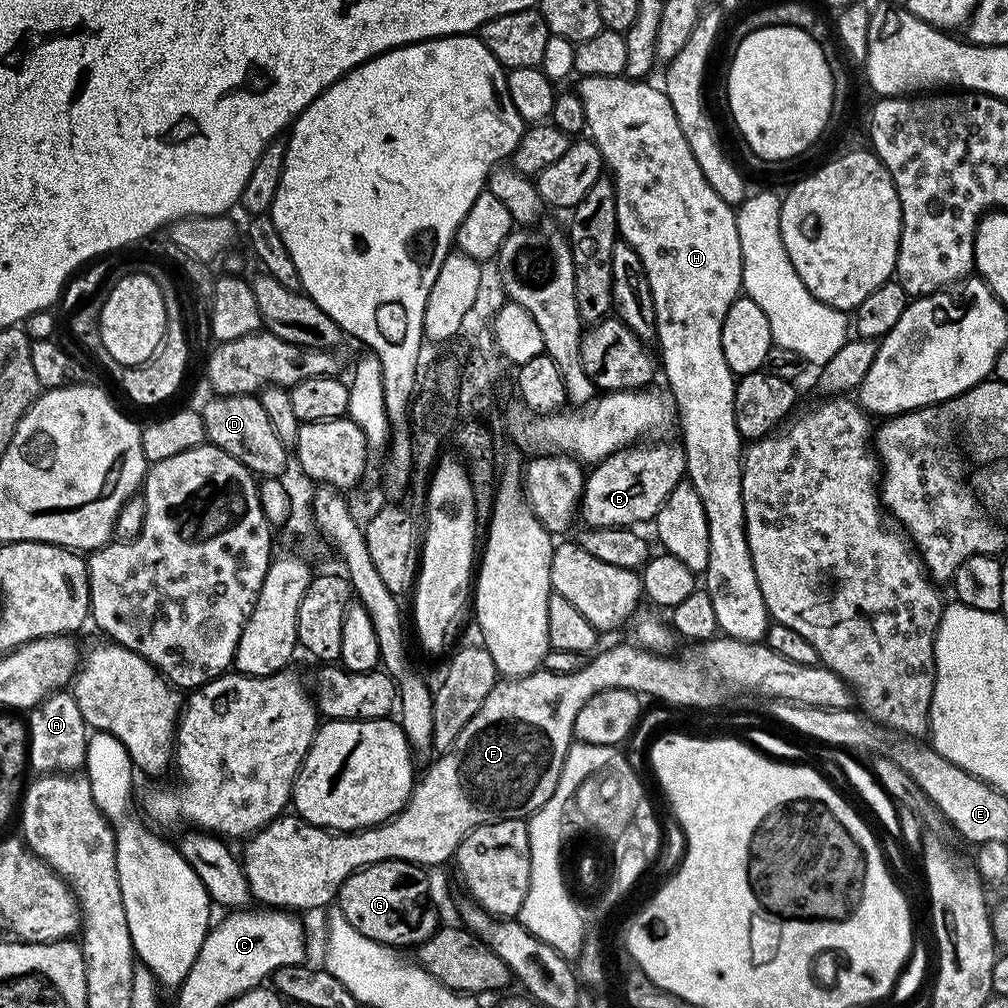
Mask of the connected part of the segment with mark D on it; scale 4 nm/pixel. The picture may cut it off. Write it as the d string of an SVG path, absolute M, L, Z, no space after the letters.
M213 395L211 399L205 402L200 412L207 443L238 458L238 462L246 465L257 477L283 477L283 472L288 468L288 460L290 464L290 452L282 446L282 442L278 442L278 434L274 434L274 426L270 426L270 418L262 408L259 395Z

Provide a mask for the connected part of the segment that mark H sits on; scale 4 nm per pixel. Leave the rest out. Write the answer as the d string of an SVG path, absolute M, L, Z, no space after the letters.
M580 76L578 91L582 98L582 106L586 109L586 132L592 143L598 146L605 165L612 168L611 175L616 185L616 201L618 202L619 239L625 240L632 249L642 258L642 266L646 270L646 278L650 282L650 294L654 298L656 311L656 340L660 344L659 359L662 361L662 376L668 379L667 391L674 397L678 411L678 428L684 431L682 447L685 454L687 468L686 480L693 490L702 498L702 510L706 510L706 522L710 534L710 554L702 573L702 586L710 594L712 603L712 618L715 627L725 636L732 636L735 640L748 640L760 642L767 637L770 617L768 607L762 598L762 590L758 586L758 578L754 570L754 562L748 545L748 535L744 529L744 503L742 502L742 474L744 473L744 449L742 437L738 426L734 422L734 394L736 393L737 377L730 370L726 362L726 354L722 354L722 322L726 322L726 310L741 295L744 279L742 278L742 246L738 242L738 226L733 205L722 202L718 194L714 194L714 186L706 182L702 170L698 170L698 162L694 162L694 154L690 154L690 146L686 142L686 134L682 134L682 126L678 126L678 118L674 114L674 106L670 106L670 98L665 94L663 87L656 88L652 82L644 80L629 80L627 76Z

